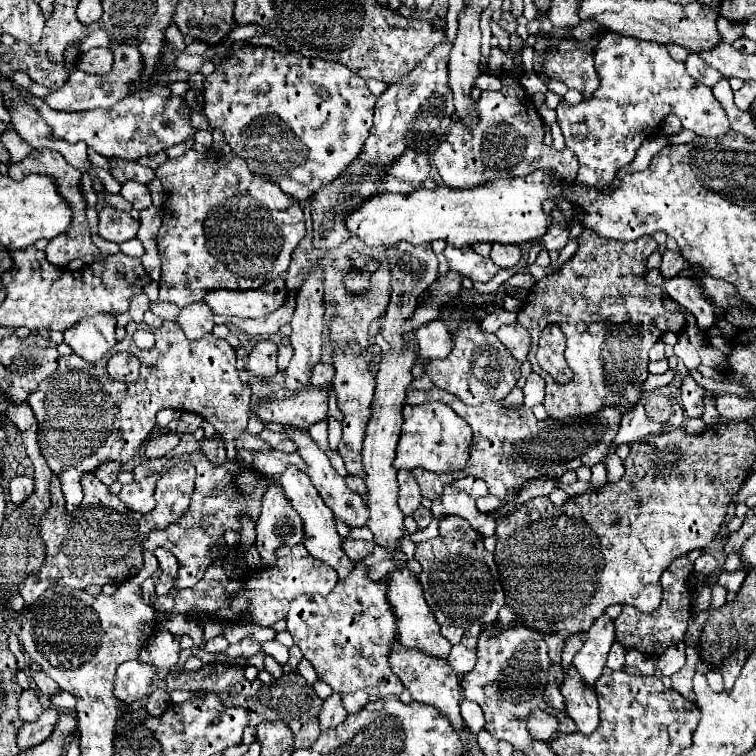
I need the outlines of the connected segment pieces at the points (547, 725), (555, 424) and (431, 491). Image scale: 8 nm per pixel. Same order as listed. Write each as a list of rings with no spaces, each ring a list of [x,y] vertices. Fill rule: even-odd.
[[[534,711],[530,715],[530,719],[528,719],[528,729],[530,729],[530,733],[532,733],[534,739],[550,741],[550,737],[558,729],[558,721],[556,721],[556,717],[548,715],[546,711]]]
[[[436,387],[430,391],[408,391],[406,403],[418,405],[424,401],[442,401],[470,423],[474,433],[472,453],[466,469],[458,475],[472,475],[486,481],[488,493],[498,499],[518,495],[522,485],[534,477],[558,479],[566,471],[576,471],[582,465],[592,467],[600,463],[606,457],[608,447],[620,427],[620,413],[610,407],[592,417],[566,417],[564,421],[548,417],[538,421],[532,411],[524,407],[506,409],[500,403],[468,407],[458,401],[458,397]]]
[[[414,469],[412,473],[422,489],[422,497],[428,497],[434,501],[442,495],[444,485],[446,485],[446,473],[432,473],[426,469]]]

